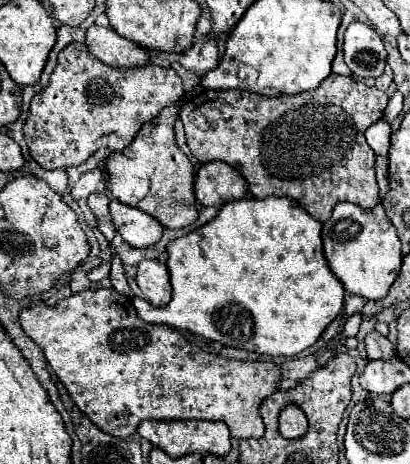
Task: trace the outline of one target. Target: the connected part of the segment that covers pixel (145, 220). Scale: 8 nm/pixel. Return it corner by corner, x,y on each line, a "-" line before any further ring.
112,201
110,203
110,215
112,215
116,231
132,247
144,249
144,247
158,243
162,237
164,227
154,217
150,217
148,213
144,213
140,209
128,207
120,201

